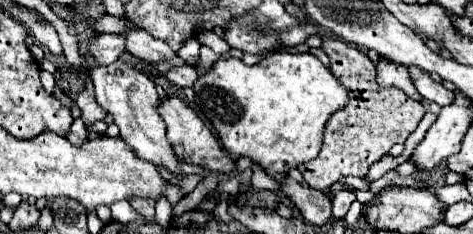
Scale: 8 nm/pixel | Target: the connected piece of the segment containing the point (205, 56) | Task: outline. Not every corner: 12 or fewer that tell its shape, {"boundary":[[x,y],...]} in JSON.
{"boundary":[[208,48],[200,50],[198,74],[206,74],[206,68],[218,60],[218,56]]}

